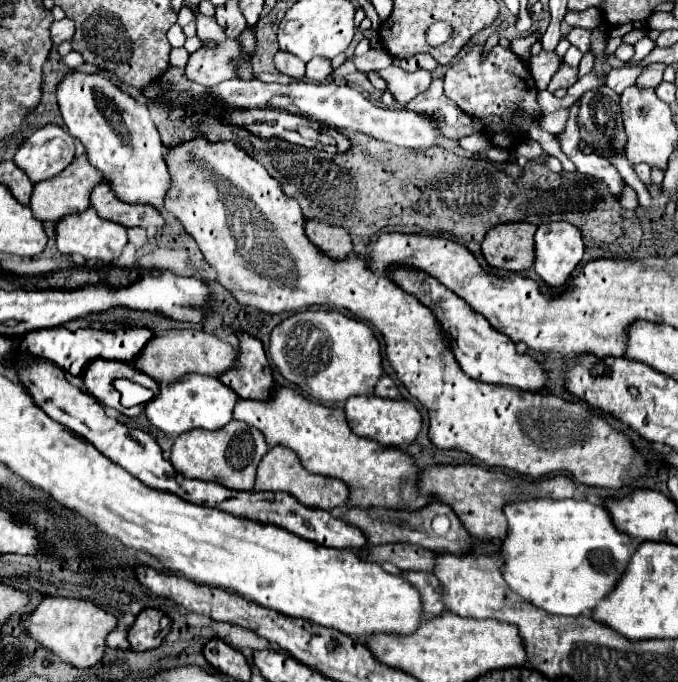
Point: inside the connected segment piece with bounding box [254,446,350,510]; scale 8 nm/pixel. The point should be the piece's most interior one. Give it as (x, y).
(281, 470)

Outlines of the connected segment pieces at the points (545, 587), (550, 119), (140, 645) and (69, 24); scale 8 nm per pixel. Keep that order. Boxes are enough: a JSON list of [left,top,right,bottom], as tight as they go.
[[500,500,638,616],[544,110,568,134],[128,608,164,652],[52,18,74,46]]

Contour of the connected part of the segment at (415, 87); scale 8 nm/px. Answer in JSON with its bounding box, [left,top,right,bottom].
[377,66,430,106]

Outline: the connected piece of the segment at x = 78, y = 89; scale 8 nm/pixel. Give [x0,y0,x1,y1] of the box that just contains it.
[56,72,168,210]

